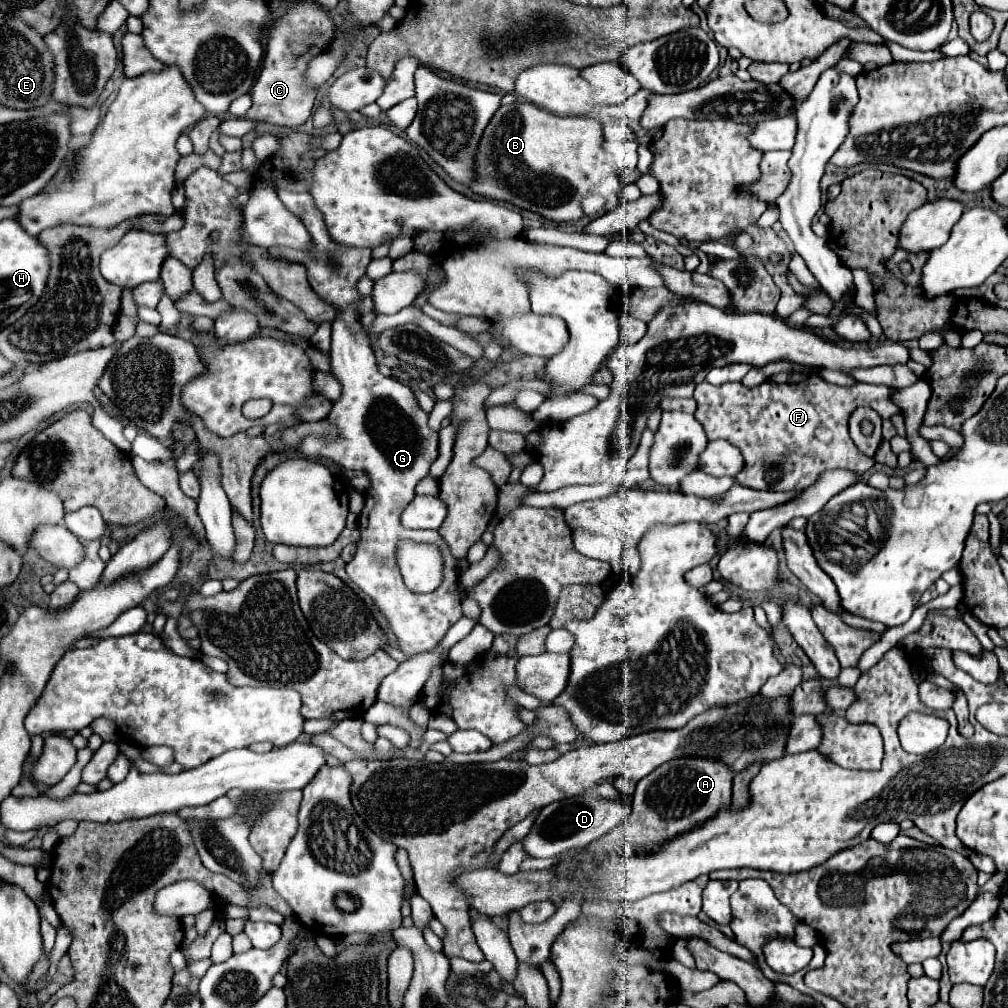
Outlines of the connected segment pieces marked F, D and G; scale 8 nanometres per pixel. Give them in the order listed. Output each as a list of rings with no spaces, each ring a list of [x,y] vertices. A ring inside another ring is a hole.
[[[779,373],[769,377],[765,383],[757,387],[745,387],[741,381],[735,383],[723,383],[723,385],[711,385],[703,383],[699,389],[695,389],[695,401],[697,411],[695,419],[703,425],[703,431],[707,439],[725,439],[731,445],[735,445],[745,459],[745,465],[741,473],[737,473],[737,481],[741,485],[759,489],[759,491],[803,491],[811,487],[821,473],[831,469],[847,469],[855,475],[865,475],[869,469],[875,467],[875,459],[859,453],[855,449],[855,443],[849,437],[849,417],[855,411],[855,407],[871,407],[875,409],[883,419],[889,419],[891,415],[899,413],[899,405],[893,403],[895,389],[885,385],[867,385],[867,383],[855,383],[851,387],[839,387],[831,385],[825,379],[821,379],[817,373]]]
[[[591,793],[555,801],[543,807],[531,833],[523,839],[523,847],[531,857],[555,857],[569,849],[585,849],[591,841],[613,831],[619,825],[619,821],[623,821],[627,815],[629,815],[629,807],[625,803],[603,799]],[[551,815],[553,815],[553,821],[551,821]]]
[[[291,133],[283,137],[279,157],[285,157],[285,163],[293,167],[291,173],[295,173],[295,177],[291,177],[287,185],[279,185],[279,181],[275,181],[275,189],[283,205],[289,207],[289,211],[295,213],[311,233],[312,251],[306,254],[306,251],[295,249],[269,249],[273,255],[305,263],[311,287],[317,291],[317,295],[321,295],[321,299],[329,301],[335,309],[341,311],[339,317],[333,321],[331,375],[341,383],[343,393],[337,401],[333,401],[333,407],[325,419],[335,425],[337,435],[333,439],[309,435],[303,439],[301,453],[305,457],[327,457],[344,470],[357,469],[369,475],[371,485],[365,491],[365,507],[359,515],[359,549],[355,557],[347,563],[347,575],[367,595],[371,595],[371,599],[389,619],[391,629],[399,641],[399,649],[407,657],[413,657],[417,653],[435,649],[435,643],[445,637],[447,629],[463,617],[461,603],[453,593],[457,573],[447,543],[439,537],[437,530],[405,529],[399,519],[405,505],[413,499],[415,485],[429,475],[429,467],[437,459],[439,433],[429,427],[429,415],[419,407],[411,387],[399,383],[393,377],[383,377],[377,371],[375,351],[365,329],[359,323],[357,313],[357,303],[361,299],[361,295],[357,293],[357,281],[365,275],[365,269],[371,261],[371,249],[343,249],[343,245],[331,245],[331,237],[327,237],[327,227],[323,225],[323,215],[319,213],[319,209],[315,209],[315,203],[307,193],[307,185],[311,181],[311,165],[315,165],[315,161],[301,161],[305,153],[313,151],[313,147],[309,145],[313,141],[313,135],[303,133]],[[401,539],[433,543],[439,547],[443,555],[441,591],[413,593],[405,587],[395,557],[397,543]]]

